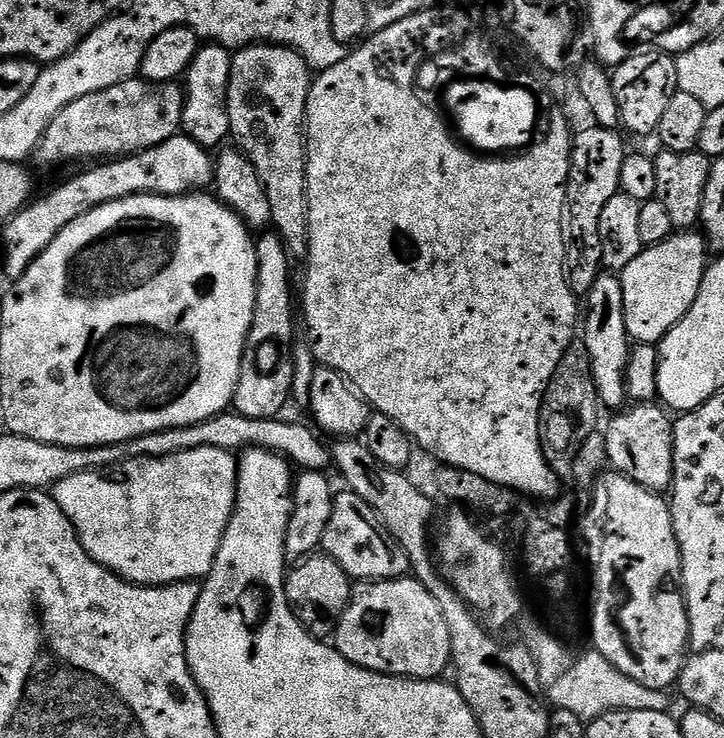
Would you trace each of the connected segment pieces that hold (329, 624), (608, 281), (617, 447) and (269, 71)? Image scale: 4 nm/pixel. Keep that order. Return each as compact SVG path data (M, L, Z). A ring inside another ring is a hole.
M313 554L293 568L296 569L293 572L291 569L284 577L284 593L290 610L311 636L331 637L352 597L352 577L342 570L342 566L338 566L338 562L334 562L334 558L323 554Z
M601 274L594 282L594 286L590 286L586 290L586 296L588 296L588 313L585 316L583 313L582 316L582 341L589 354L590 370L594 378L596 393L600 395L601 405L605 409L616 408L612 410L620 410L625 407L628 400L628 391L624 385L624 379L626 378L626 362L630 351L630 337L626 330L626 314L622 302L622 286L620 285L619 275Z
M656 402L633 403L613 416L616 417L609 422L608 428L603 429L608 464L619 475L638 482L643 488L649 488L651 492L667 493L672 487L674 478L673 417Z
M250 44L232 52L228 83L230 136L235 147L253 163L265 188L272 215L271 227L284 242L288 259L303 261L308 255L308 154L306 151L306 102L314 79L303 56L283 44Z

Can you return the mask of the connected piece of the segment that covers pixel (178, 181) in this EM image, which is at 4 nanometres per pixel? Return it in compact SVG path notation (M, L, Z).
M177 134L157 148L147 148L144 152L135 152L133 156L112 158L89 167L92 168L89 172L78 173L73 180L58 185L49 196L42 200L33 199L8 221L3 229L5 274L9 276L9 281L19 280L67 224L98 206L127 196L187 196L207 189L204 187L213 183L213 165L209 149L189 136Z

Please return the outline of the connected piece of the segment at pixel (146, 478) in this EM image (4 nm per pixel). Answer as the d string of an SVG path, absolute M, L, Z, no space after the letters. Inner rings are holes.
M199 448L198 450L182 450L182 454L166 454L166 458L138 458L137 460L127 460L116 465L111 471L83 472L74 474L74 478L62 478L56 487L51 489L50 494L62 506L62 514L70 518L74 526L76 536L82 542L86 554L94 558L96 564L110 569L115 576L121 576L132 584L143 584L151 586L153 584L177 584L183 580L193 582L203 581L204 577L210 574L214 566L214 558L218 554L218 546L228 529L228 523L232 517L232 511L236 508L236 470L238 460L233 453L217 448Z

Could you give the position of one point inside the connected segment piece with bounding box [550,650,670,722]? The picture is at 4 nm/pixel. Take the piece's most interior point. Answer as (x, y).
(592, 686)

